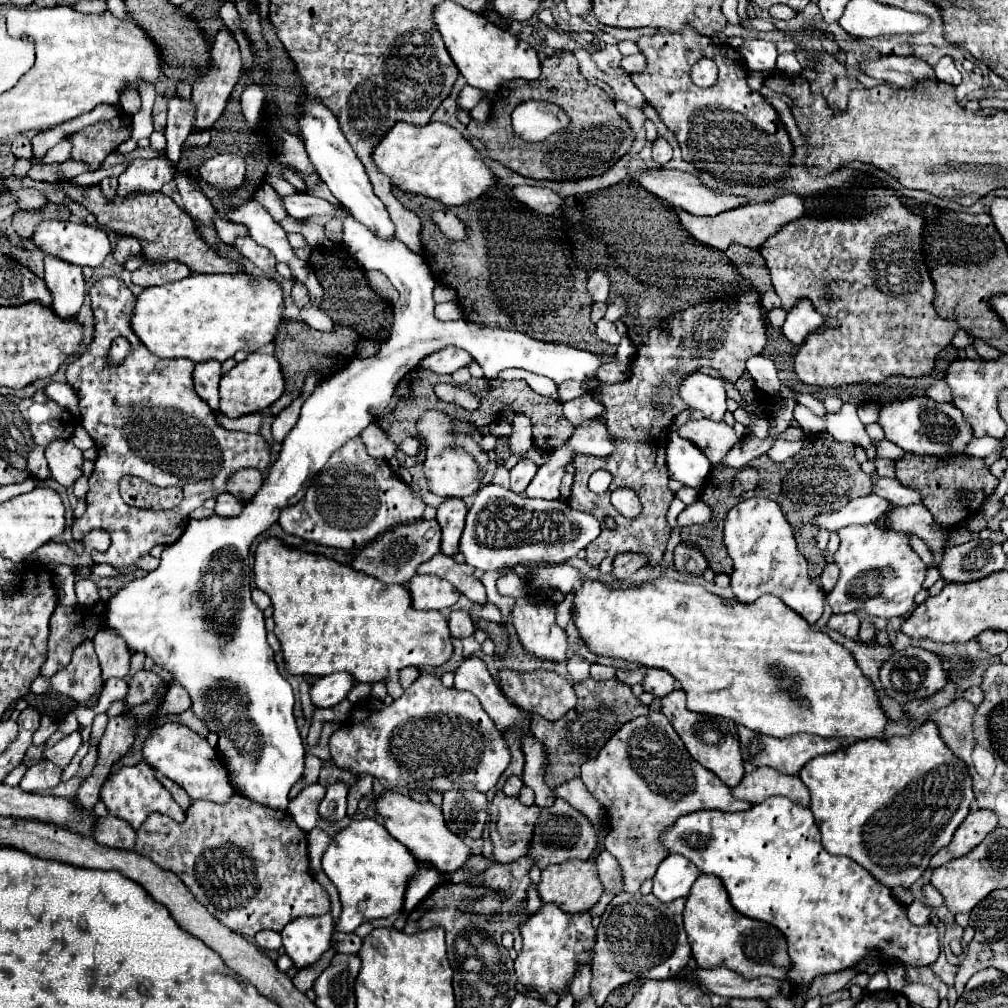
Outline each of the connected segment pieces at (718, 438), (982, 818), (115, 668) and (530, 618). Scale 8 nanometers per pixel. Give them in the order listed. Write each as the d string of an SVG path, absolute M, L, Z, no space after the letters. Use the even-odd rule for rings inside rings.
M711 419L687 421L683 427L679 427L677 433L699 447L711 463L721 461L737 441L733 427L727 423L715 423Z
M977 809L977 811L969 811L969 815L965 817L965 821L959 825L959 829L955 831L955 837L951 841L951 845L943 847L939 853L935 853L935 857L931 859L931 869L945 865L951 859L963 857L969 851L973 851L993 829L997 827L997 815L993 811L987 809Z
M103 627L93 637L93 645L101 661L103 681L109 677L125 677L129 673L131 653L127 651L127 643L111 627Z
M521 597L517 599L511 617L519 641L531 655L557 663L567 659L567 635L555 623L555 605L541 605Z

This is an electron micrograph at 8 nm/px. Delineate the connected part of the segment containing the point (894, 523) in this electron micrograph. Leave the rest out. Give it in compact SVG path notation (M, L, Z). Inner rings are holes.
M921 503L907 507L893 507L885 515L885 525L899 533L911 533L921 537L929 549L943 551L945 541L953 535L953 529L939 529L931 519L931 513Z

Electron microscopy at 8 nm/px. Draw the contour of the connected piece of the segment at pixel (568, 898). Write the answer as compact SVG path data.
M567 859L557 865L549 865L541 873L541 881L537 885L537 891L541 895L543 903L555 903L563 911L571 913L581 913L589 911L605 891L599 873L597 873L597 863L595 861L581 861L581 859Z

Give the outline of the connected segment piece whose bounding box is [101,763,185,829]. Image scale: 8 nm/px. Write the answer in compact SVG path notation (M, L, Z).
M139 763L135 767L121 767L117 773L113 773L101 789L101 801L105 803L107 811L119 819L125 819L133 829L139 829L139 825L151 813L163 813L163 815L169 815L171 819L175 819L177 823L183 823L185 811L173 801L171 793L155 779L153 773L155 771L145 763Z

